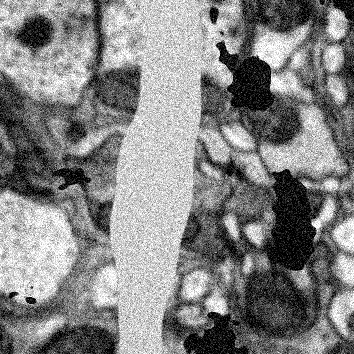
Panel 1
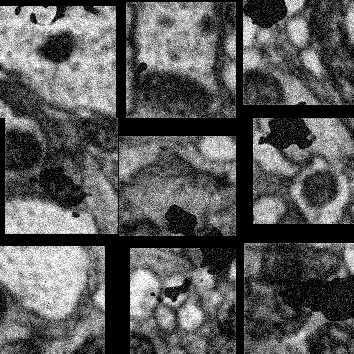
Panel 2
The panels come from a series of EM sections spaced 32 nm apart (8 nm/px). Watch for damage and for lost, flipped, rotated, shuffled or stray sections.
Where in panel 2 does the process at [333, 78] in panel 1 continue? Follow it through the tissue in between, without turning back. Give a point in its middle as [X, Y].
[310, 60]

